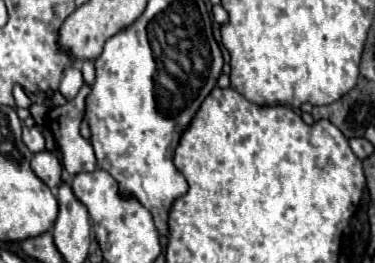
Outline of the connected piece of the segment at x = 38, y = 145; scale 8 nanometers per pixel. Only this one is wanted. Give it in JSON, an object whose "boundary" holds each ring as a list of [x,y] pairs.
{"boundary":[[[33,126],[33,128],[23,128],[23,142],[31,152],[41,152],[45,150],[45,138],[41,136],[41,126]]]}

